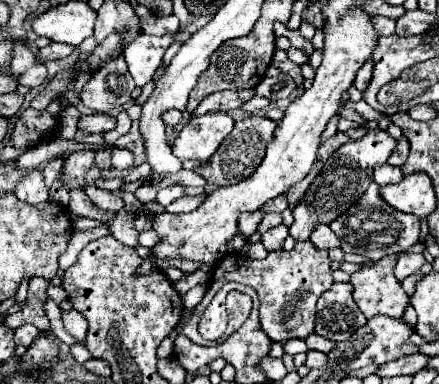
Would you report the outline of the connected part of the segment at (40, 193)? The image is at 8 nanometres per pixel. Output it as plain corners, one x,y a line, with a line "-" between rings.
32,170
26,178
22,178
18,182
18,188
16,188
16,196
22,200
22,202
28,202
28,204
42,204
48,200
48,188
44,186
42,182
42,172
40,170

